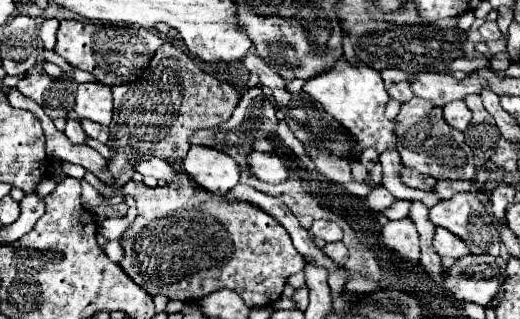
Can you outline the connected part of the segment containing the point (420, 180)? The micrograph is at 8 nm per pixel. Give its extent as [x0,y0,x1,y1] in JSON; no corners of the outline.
[400,166,436,190]

